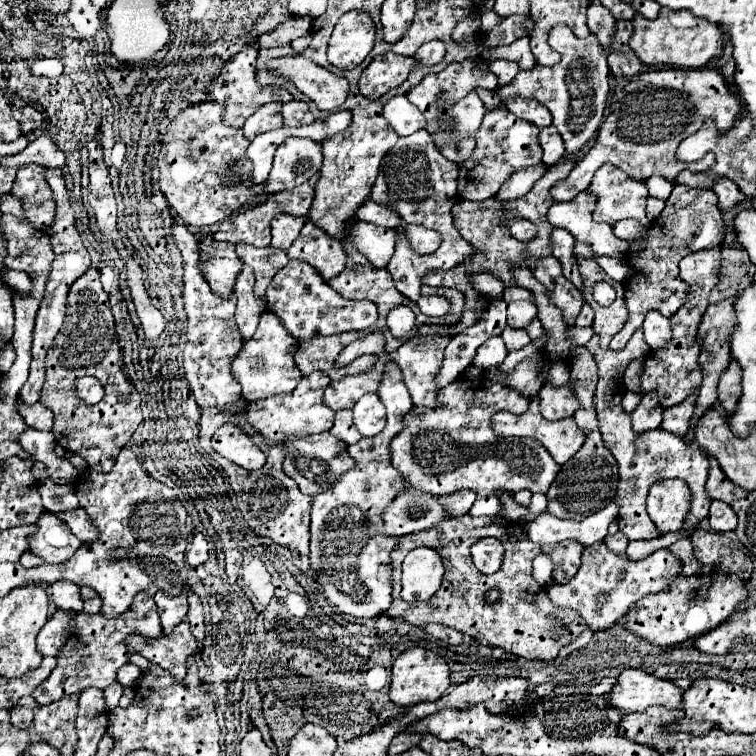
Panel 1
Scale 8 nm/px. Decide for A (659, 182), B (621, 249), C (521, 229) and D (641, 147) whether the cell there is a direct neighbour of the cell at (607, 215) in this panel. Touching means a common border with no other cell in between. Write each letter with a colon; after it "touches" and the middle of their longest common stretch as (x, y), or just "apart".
A: touches (647, 188)
B: touches (594, 210)
C: apart
D: touches (617, 168)

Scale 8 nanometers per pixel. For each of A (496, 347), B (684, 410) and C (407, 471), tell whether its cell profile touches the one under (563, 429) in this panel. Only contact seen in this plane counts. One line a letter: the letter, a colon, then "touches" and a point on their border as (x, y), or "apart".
A: apart
B: apart
C: touches (521, 436)

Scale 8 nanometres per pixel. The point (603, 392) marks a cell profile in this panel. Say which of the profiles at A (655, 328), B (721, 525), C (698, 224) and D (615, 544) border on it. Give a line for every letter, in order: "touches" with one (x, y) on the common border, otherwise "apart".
A: touches (644, 339)
B: touches (709, 508)
C: touches (626, 342)
D: touches (624, 535)

